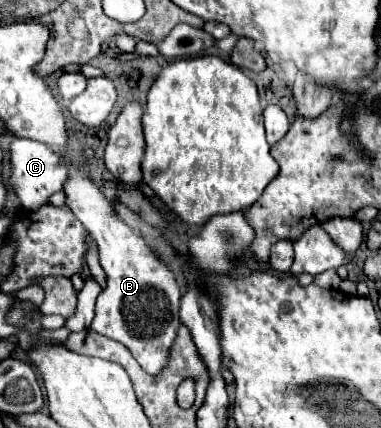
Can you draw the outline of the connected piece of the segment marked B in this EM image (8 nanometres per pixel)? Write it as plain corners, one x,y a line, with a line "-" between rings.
81,175
69,177
63,191
67,195
67,207
95,237
101,267
107,275
107,285
97,297
91,329
123,343
141,367
149,369
153,375
159,373
165,367
167,353
179,325
179,301
183,297
183,285
179,283
177,275
153,255
139,231
125,225
113,213
113,207
91,179

